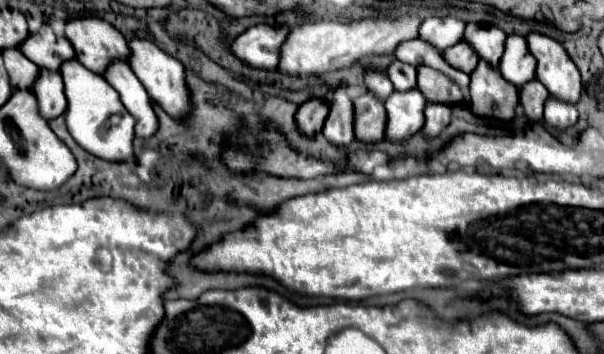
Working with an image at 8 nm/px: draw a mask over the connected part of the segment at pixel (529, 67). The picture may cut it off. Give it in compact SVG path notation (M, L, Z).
M508 35L506 51L504 51L502 59L500 59L498 69L500 69L502 77L512 81L516 87L520 87L526 81L534 79L536 59L528 51L526 37L522 37L522 35Z

